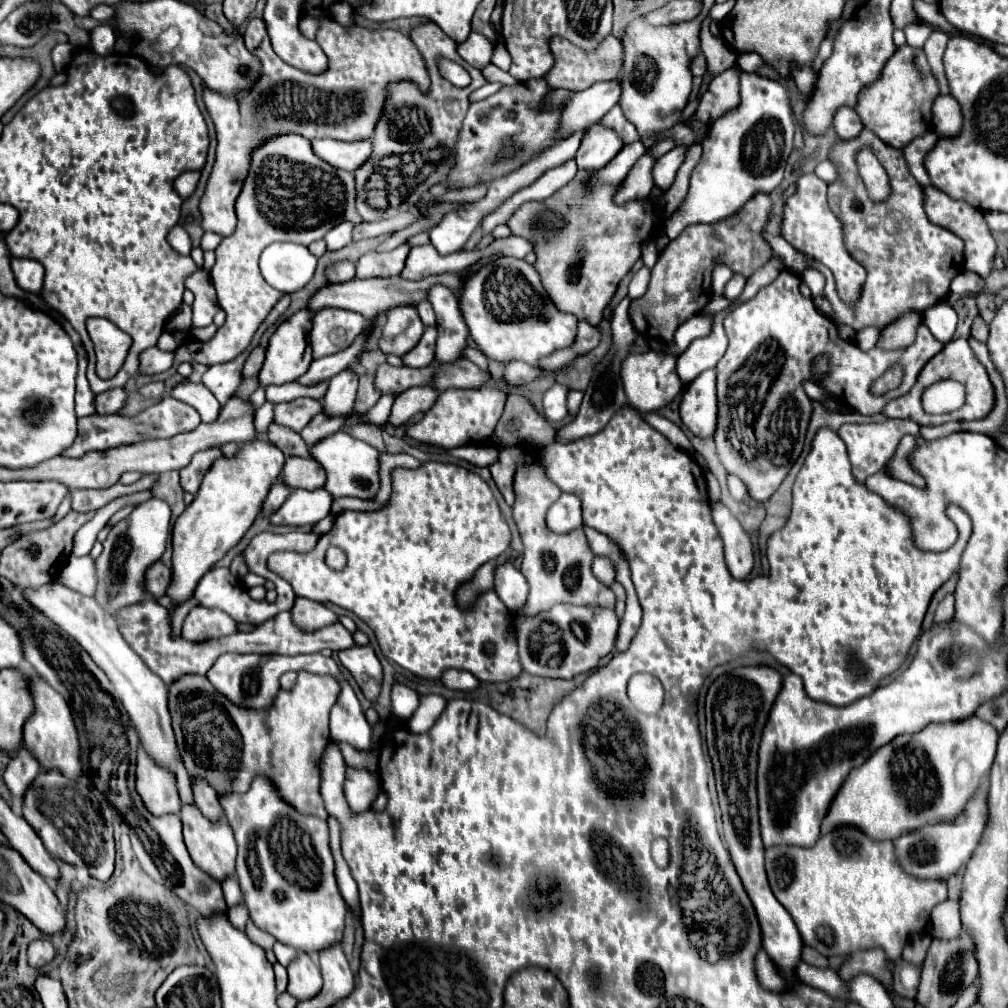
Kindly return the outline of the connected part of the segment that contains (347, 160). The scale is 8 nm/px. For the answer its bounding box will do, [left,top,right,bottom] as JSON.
[313,140,373,170]

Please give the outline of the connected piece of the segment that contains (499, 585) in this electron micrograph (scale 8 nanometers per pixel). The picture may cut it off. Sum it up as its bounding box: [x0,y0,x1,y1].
[495,562,529,614]

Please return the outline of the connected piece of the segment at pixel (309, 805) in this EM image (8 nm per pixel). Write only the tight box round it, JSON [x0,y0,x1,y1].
[169,672,341,820]

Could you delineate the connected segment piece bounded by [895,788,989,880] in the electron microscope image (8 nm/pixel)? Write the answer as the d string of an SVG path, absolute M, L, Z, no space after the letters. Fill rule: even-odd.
M979 788L971 796L969 804L965 804L965 806L967 808L953 822L941 822L941 824L925 826L925 828L919 828L919 830L909 832L909 834L895 840L897 860L907 874L911 874L915 878L923 878L923 880L927 880L927 878L949 880L949 876L953 876L971 858L973 850L981 842L981 834L983 834L985 824L989 820L989 816L987 816L987 792Z

